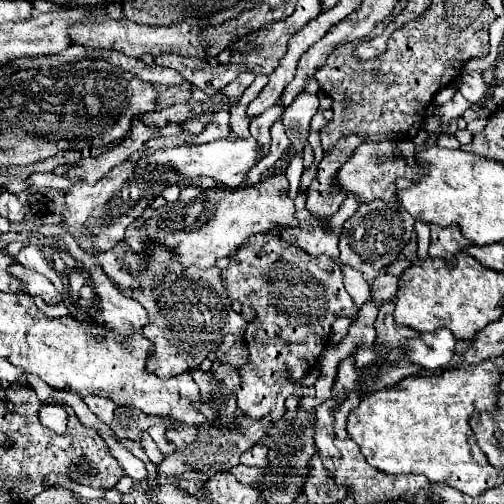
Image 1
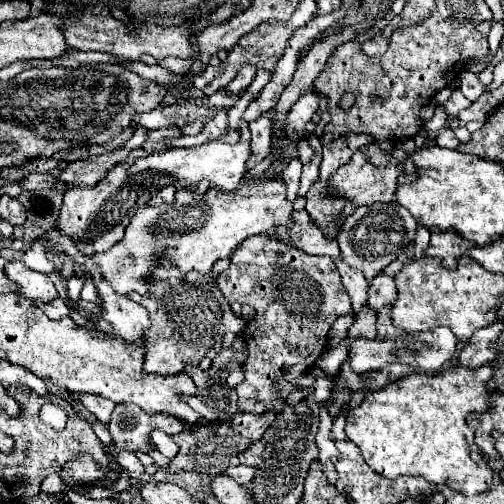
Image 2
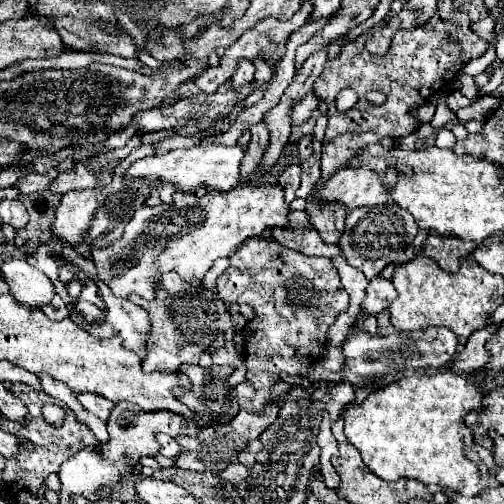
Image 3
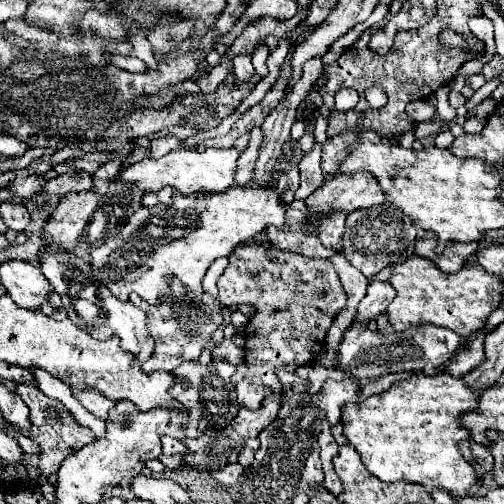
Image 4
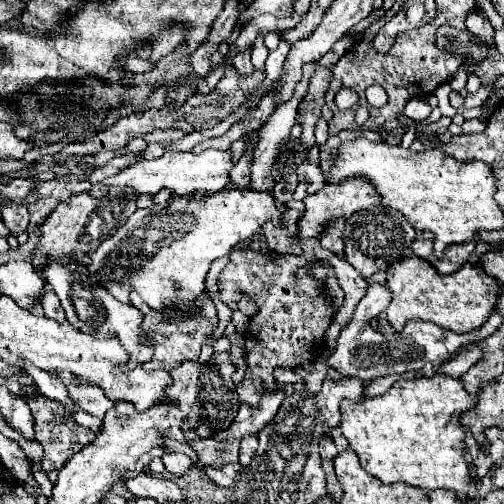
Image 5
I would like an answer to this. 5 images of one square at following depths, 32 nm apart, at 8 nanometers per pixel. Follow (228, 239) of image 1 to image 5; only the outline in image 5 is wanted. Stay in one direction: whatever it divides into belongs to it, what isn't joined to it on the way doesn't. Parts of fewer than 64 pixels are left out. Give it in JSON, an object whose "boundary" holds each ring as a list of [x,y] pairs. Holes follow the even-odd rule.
{"boundary":[[[230,188],[216,194],[206,194],[200,200],[194,198],[180,198],[174,196],[170,206],[152,206],[136,210],[126,224],[106,238],[94,252],[90,252],[90,272],[96,276],[96,282],[102,284],[114,298],[120,302],[130,302],[128,294],[140,292],[140,296],[148,296],[148,304],[154,310],[162,310],[166,304],[176,304],[178,300],[196,300],[204,294],[204,278],[210,264],[220,258],[228,256],[232,248],[242,240],[248,242],[266,222],[280,224],[282,210],[276,206],[276,198],[272,192],[252,192],[250,188],[238,190]]]}

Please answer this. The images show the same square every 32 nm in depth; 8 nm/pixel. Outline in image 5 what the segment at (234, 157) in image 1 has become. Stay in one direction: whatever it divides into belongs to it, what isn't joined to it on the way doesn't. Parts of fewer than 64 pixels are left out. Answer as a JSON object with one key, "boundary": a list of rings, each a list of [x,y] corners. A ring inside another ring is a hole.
{"boundary":[[[202,150],[200,154],[196,152],[166,152],[158,160],[140,160],[134,166],[124,168],[120,174],[110,176],[102,180],[106,186],[130,186],[140,194],[156,194],[162,188],[170,188],[178,196],[188,196],[196,190],[206,190],[206,192],[222,192],[226,190],[232,180],[230,172],[234,168],[232,162],[234,152],[232,150]]]}

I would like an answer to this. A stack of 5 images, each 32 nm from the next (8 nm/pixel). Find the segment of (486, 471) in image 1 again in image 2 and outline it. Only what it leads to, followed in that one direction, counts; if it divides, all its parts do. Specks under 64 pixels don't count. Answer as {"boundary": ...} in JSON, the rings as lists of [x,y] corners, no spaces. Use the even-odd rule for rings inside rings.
{"boundary":[[[490,362],[480,368],[450,368],[432,376],[414,372],[378,392],[368,394],[358,408],[352,408],[346,418],[346,436],[360,448],[366,464],[390,480],[398,476],[424,476],[430,484],[446,484],[464,496],[482,494],[496,482],[498,472],[488,466],[474,444],[474,434],[466,424],[466,418],[472,412],[488,412],[492,408],[490,400],[494,390],[488,388],[492,376],[494,368]]]}

